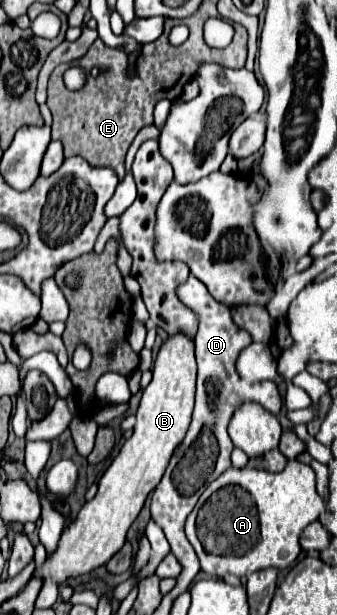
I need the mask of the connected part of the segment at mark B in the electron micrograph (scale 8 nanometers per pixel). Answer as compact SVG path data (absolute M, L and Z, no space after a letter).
M176 334L162 344L154 370L152 382L142 394L136 426L132 436L124 442L118 456L98 482L98 494L84 504L76 520L62 534L56 552L42 566L42 576L62 584L70 576L80 576L106 564L126 542L126 532L138 518L148 494L158 486L174 450L184 440L194 408L196 390L196 360L194 344L184 336Z

